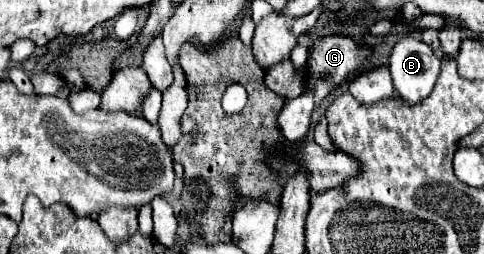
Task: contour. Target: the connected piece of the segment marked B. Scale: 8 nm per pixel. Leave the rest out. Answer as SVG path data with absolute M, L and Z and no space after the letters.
M405 37L393 47L389 69L397 95L409 105L415 105L433 91L441 71L441 59L427 43Z

